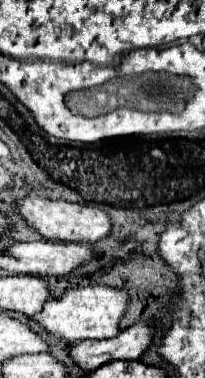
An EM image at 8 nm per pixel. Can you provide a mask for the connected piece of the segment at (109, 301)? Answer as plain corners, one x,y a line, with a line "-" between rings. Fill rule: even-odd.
88,285
68,289
60,299
50,299
44,303
42,311
30,319
40,323
50,335
64,341
78,339
110,339
118,335
118,323
124,317
128,295
122,289
112,289
104,285

